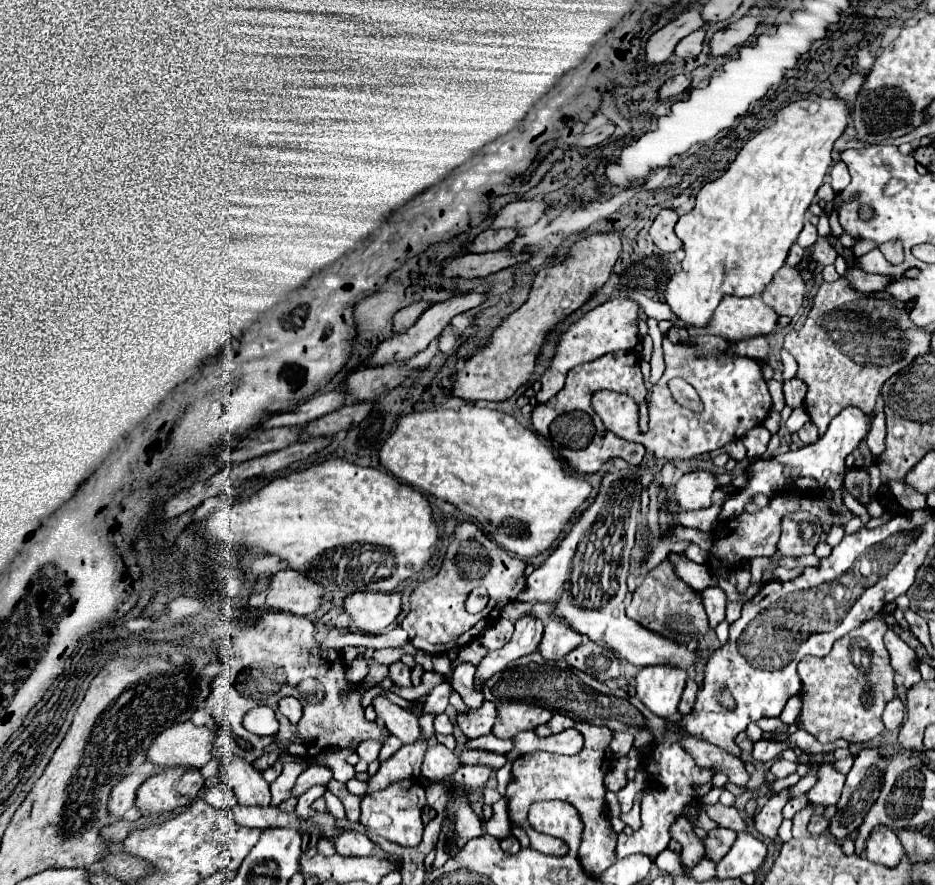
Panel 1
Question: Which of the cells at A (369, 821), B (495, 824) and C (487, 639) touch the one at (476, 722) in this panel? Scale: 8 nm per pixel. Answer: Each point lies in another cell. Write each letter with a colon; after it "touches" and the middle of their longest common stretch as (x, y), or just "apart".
A: apart
B: apart
C: apart

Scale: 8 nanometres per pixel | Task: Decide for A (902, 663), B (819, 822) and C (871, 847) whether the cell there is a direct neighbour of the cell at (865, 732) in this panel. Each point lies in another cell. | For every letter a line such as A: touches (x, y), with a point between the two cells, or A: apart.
A: touches (888, 651)
B: apart
C: apart

